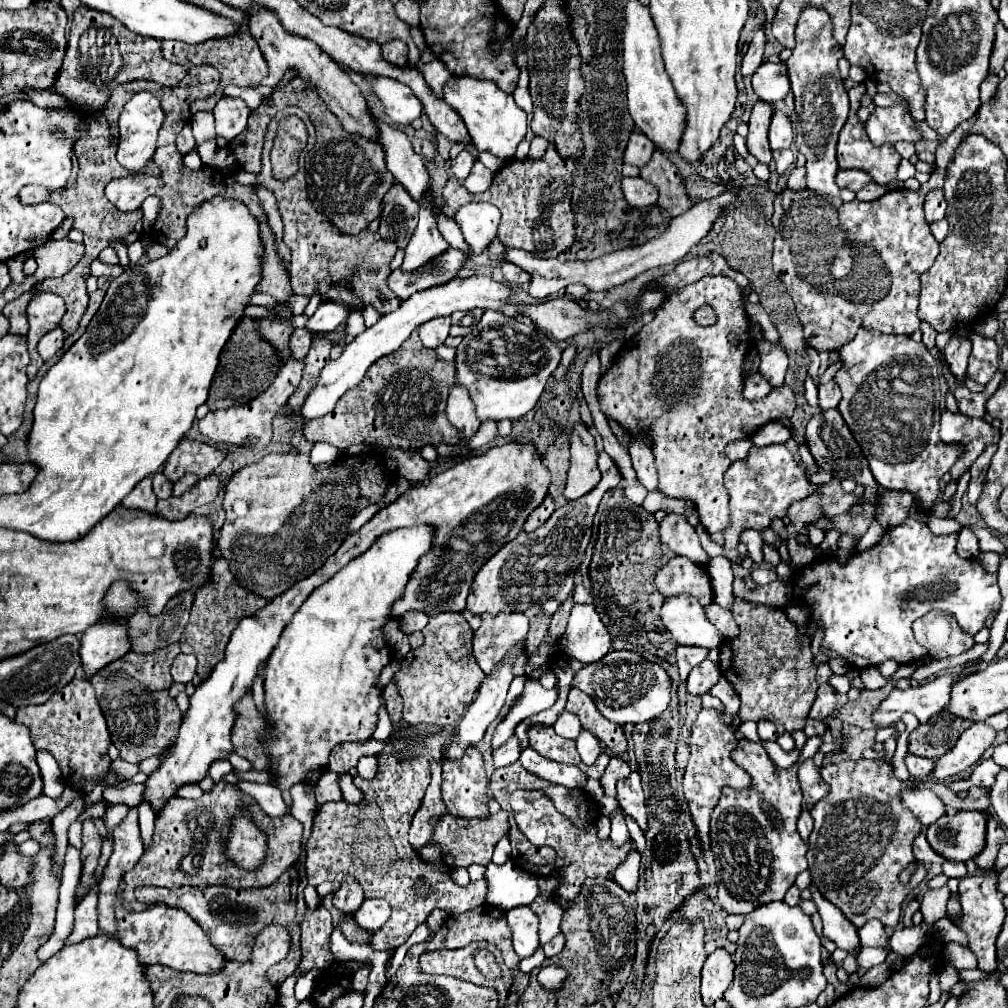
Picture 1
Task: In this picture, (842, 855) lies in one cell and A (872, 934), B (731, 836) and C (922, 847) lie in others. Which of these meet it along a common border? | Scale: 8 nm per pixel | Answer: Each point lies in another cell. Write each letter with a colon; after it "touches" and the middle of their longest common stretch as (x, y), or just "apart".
A: touches (872, 918)
B: touches (806, 856)
C: touches (912, 845)

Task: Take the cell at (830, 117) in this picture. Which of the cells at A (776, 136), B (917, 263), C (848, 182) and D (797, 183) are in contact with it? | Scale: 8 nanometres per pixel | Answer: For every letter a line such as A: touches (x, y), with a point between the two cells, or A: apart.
A: touches (794, 136)
B: touches (821, 194)
C: touches (835, 181)
D: touches (804, 177)

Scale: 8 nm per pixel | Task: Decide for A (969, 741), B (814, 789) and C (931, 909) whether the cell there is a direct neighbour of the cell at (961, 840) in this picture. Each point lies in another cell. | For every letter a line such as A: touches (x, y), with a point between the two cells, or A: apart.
A: apart
B: apart
C: apart

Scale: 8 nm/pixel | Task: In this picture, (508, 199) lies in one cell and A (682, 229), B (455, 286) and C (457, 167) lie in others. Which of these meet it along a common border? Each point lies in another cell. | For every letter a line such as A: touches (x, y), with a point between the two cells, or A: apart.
A: touches (531, 252)
B: apart
C: touches (457, 179)

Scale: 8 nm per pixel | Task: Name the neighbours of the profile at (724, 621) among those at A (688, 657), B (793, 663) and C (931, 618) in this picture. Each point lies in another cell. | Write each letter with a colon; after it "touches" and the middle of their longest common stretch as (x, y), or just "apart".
A: apart
B: touches (735, 622)
C: apart

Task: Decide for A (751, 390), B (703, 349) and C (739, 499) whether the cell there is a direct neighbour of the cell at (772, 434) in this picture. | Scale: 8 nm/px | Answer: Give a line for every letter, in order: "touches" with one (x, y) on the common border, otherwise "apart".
A: apart
B: touches (761, 427)
C: touches (768, 444)

